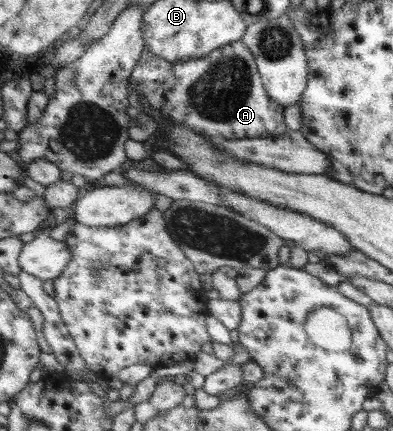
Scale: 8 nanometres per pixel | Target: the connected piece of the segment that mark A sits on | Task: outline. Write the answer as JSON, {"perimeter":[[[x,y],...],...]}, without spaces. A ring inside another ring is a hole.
{"perimeter":[[[242,40],[218,48],[203,58],[191,58],[187,62],[167,62],[146,48],[139,64],[135,66],[130,82],[130,106],[143,112],[147,109],[161,110],[165,118],[171,118],[171,122],[175,124],[189,126],[197,134],[237,140],[275,138],[289,132],[285,123],[284,107],[266,93],[258,74],[255,56]]]}

